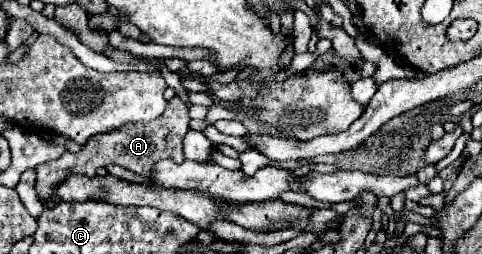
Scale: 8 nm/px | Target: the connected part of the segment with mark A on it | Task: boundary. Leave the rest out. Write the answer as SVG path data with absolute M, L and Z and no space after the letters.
M173 96L167 102L167 110L151 120L151 122L137 122L137 124L125 124L117 130L105 132L105 134L95 134L85 146L81 146L79 152L65 152L61 154L57 160L45 162L37 166L37 194L49 194L49 190L53 190L53 186L57 186L57 180L65 180L65 176L69 172L77 172L77 174L85 174L85 176L95 176L97 168L101 166L109 166L109 164L117 164L123 166L139 176L149 178L153 164L157 164L159 160L173 160L173 162L183 162L185 154L183 154L183 136L189 130L189 114L187 114L187 104L179 98Z

